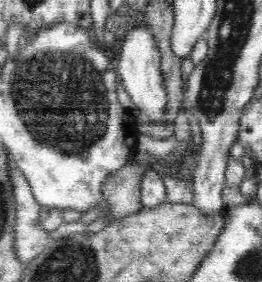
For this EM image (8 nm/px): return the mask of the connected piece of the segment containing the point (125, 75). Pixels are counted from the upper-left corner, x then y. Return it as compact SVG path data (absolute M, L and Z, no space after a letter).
M146 26L125 27L120 31L122 38L122 51L120 54L117 73L120 74L121 84L130 95L132 102L137 106L134 114L141 118L147 117L151 122L162 122L166 104L168 104L168 91L164 87L164 75L161 71L161 54L153 37L152 31Z

